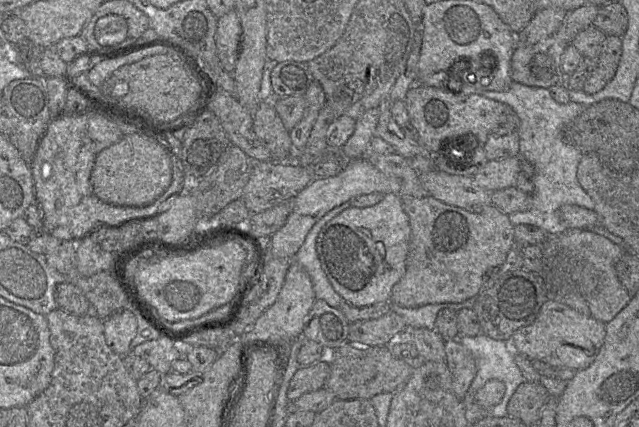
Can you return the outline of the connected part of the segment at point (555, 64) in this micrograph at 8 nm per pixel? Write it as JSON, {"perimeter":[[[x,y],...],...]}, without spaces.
{"perimeter":[[[555,34],[533,45],[516,45],[511,59],[513,82],[546,89],[565,84],[561,57],[566,47]]]}

